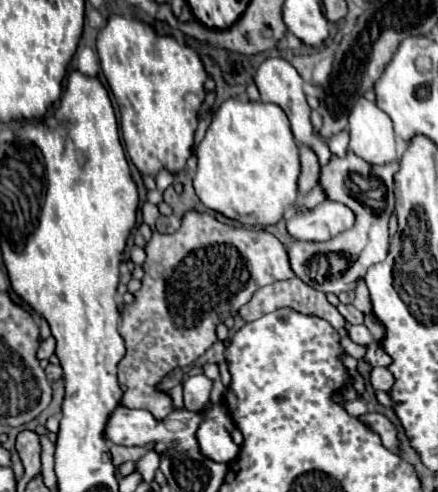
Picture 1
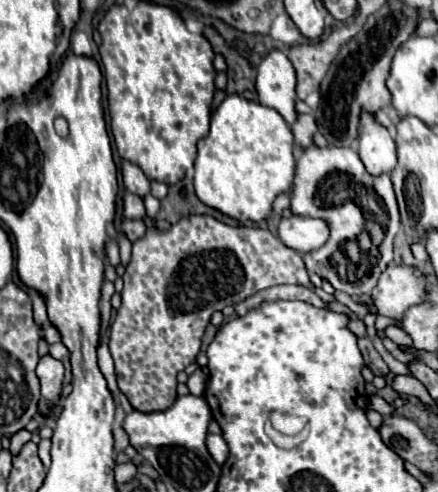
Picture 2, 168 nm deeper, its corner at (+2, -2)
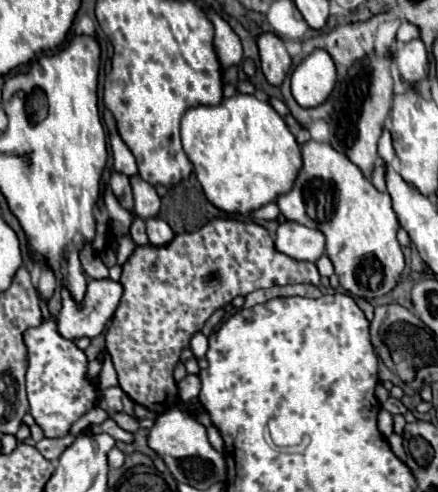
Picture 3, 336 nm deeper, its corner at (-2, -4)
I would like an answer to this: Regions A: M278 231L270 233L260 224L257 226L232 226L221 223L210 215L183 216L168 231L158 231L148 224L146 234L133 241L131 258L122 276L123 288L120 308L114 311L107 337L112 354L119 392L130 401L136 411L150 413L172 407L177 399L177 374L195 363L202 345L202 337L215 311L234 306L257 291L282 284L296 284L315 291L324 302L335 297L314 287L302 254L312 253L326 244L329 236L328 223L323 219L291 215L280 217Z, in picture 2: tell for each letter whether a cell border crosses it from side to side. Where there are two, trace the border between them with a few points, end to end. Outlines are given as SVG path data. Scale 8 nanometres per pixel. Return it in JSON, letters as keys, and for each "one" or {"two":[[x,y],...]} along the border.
{"A":{"two":[[275,232],[286,246],[297,250],[301,254]]}}

